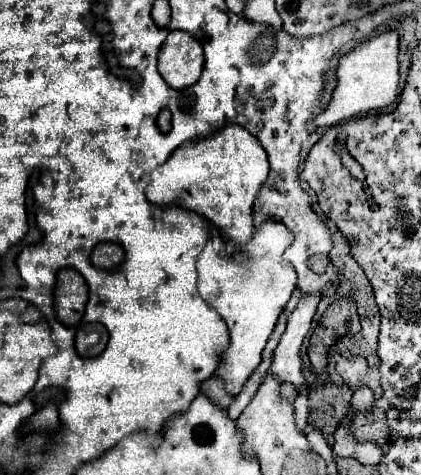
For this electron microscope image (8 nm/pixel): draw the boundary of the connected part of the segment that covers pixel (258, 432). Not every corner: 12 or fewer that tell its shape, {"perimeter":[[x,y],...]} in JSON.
{"perimeter":[[265,375],[237,419],[247,453],[307,451],[281,381]]}

